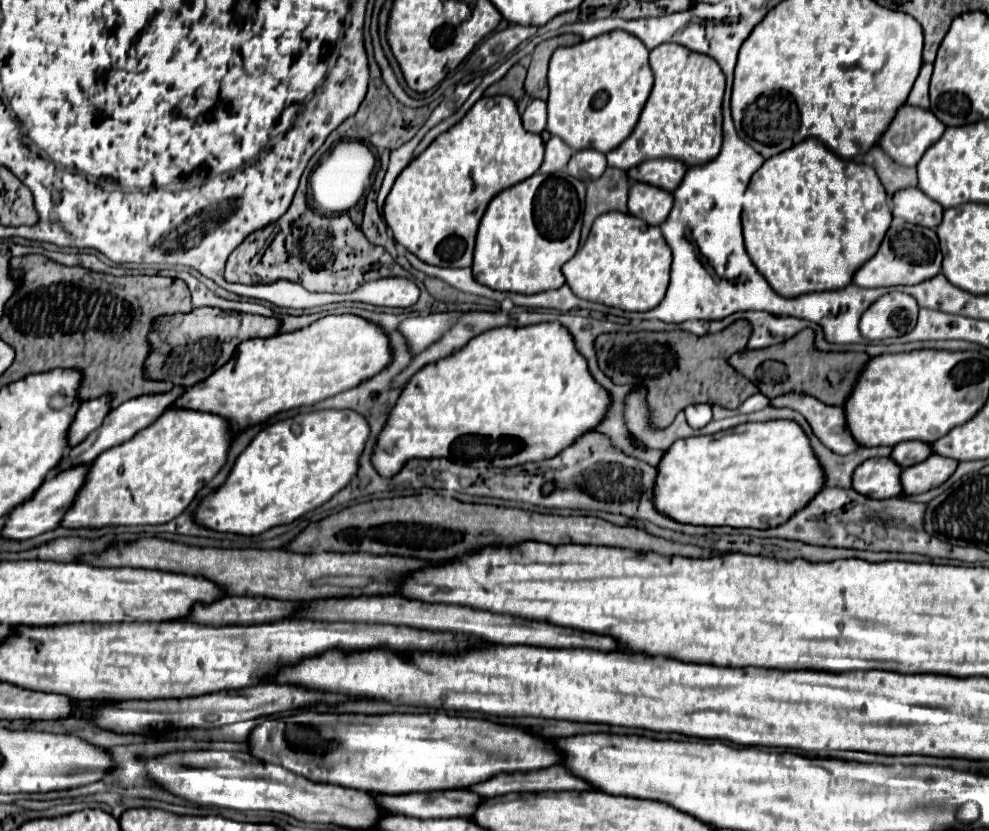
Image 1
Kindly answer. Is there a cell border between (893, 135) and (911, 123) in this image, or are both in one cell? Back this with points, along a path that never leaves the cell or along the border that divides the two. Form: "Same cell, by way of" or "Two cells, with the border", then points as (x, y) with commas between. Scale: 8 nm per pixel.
Same cell, by way of (901, 124)

